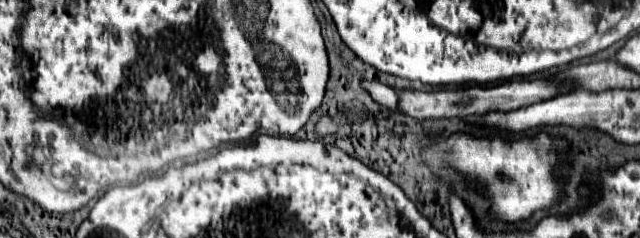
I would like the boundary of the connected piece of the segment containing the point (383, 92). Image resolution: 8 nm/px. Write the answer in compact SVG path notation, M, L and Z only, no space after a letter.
M363 81L363 87L371 93L371 97L373 97L377 103L381 103L381 105L385 105L385 107L397 111L399 95L397 95L395 89L387 87L387 85L379 83L379 81Z

